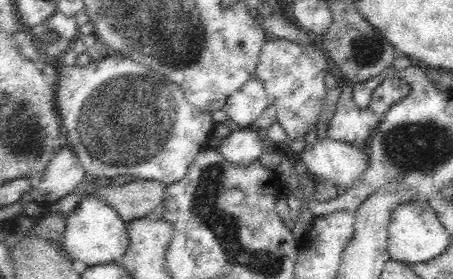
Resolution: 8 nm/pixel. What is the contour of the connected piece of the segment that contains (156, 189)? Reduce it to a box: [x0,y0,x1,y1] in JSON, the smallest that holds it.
[93,179,164,223]

